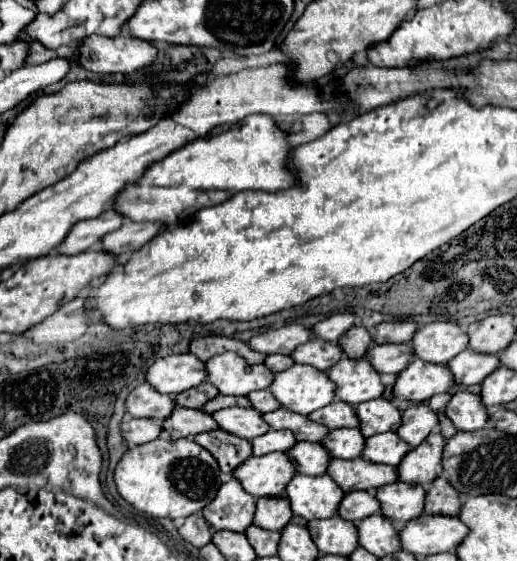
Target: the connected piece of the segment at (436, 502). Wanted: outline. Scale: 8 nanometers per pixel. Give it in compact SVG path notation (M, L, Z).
M436 478L432 488L426 492L426 514L446 514L446 516L458 516L462 510L460 494L458 490L444 478Z

